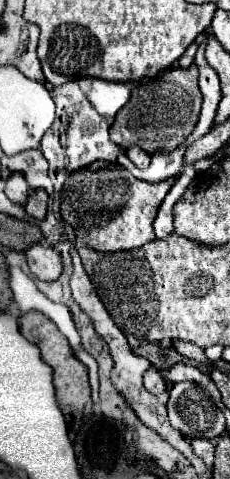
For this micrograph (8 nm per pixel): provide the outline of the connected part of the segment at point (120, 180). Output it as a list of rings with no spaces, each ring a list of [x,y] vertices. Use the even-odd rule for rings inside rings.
[[[93,162],[67,176],[61,192],[61,218],[75,228],[77,248],[89,246],[97,252],[121,252],[155,240],[153,220],[169,192],[173,178],[159,184],[137,180],[115,162]]]

